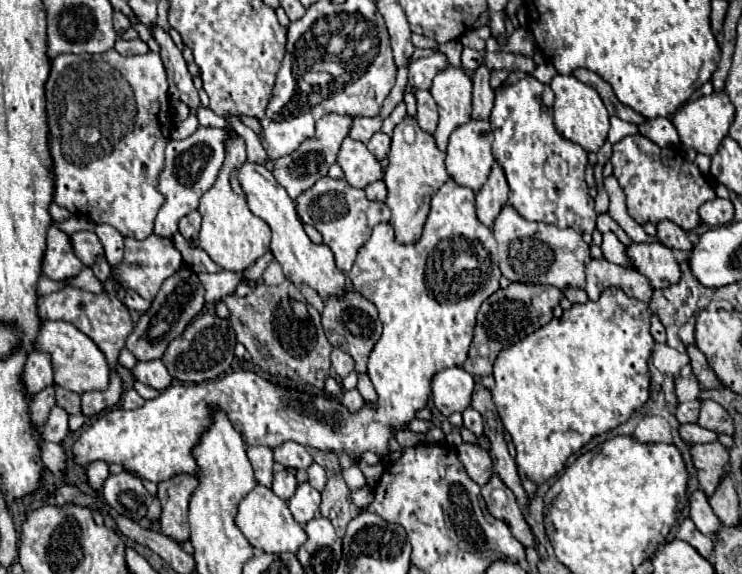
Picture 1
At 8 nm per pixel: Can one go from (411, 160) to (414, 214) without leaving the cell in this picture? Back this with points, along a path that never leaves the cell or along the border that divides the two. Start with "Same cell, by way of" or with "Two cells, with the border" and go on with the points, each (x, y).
Same cell, by way of (412, 182)

